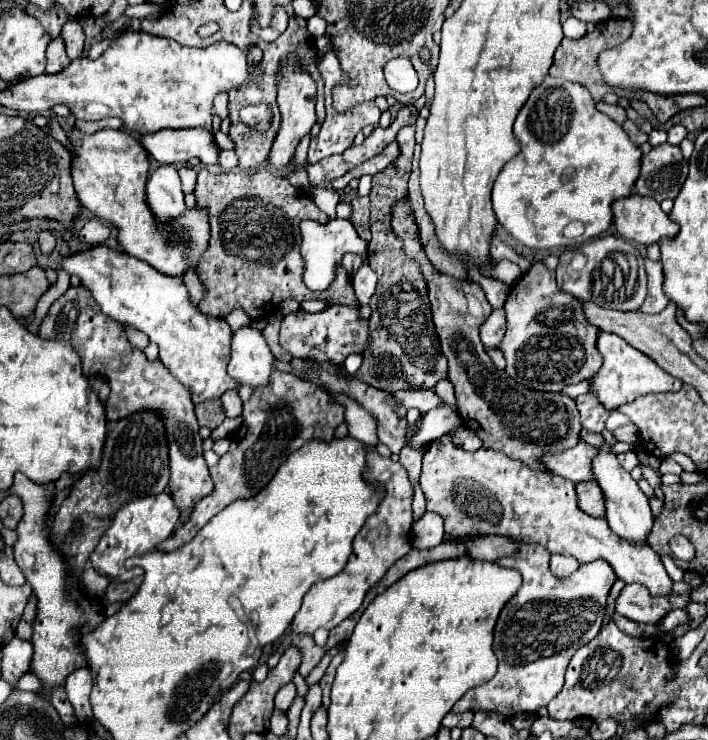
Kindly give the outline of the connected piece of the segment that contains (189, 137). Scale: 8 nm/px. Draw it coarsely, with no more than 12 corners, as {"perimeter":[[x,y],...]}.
{"perimeter":[[165,129],[141,137],[161,165],[219,163],[211,131]]}

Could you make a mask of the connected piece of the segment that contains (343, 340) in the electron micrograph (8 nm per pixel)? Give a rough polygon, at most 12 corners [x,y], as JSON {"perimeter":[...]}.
{"perimeter":[[359,305],[283,317],[293,357],[343,365],[369,347]]}

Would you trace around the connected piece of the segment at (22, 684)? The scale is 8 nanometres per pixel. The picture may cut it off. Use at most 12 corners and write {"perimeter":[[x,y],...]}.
{"perimeter":[[27,673],[19,679],[21,691],[37,693],[41,689],[41,681]]}

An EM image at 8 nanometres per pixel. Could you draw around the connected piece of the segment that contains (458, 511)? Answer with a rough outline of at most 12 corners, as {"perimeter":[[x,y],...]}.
{"perimeter":[[429,443],[419,477],[447,537],[503,535],[671,595],[647,543],[575,485],[491,449]]}

